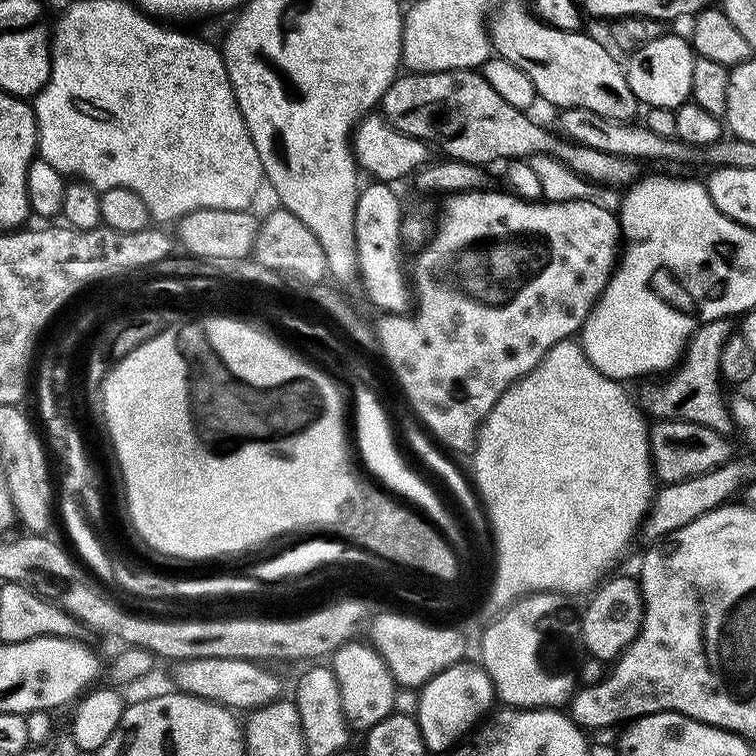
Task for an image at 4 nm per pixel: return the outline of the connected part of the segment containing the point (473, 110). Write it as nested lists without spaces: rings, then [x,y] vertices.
[[[463,68],[449,72],[397,75],[384,95],[382,115],[399,132],[425,142],[449,136],[448,148],[452,151],[449,153],[458,153],[459,160],[467,164],[489,166],[495,160],[513,162],[534,155],[550,155],[593,185],[617,190],[635,184],[642,176],[641,161],[575,144],[573,140],[535,124],[527,111],[515,108],[505,98],[500,98],[494,87],[476,70]]]

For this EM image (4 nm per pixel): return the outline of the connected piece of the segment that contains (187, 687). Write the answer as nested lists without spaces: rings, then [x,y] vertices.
[[[194,658],[182,660],[175,665],[176,684],[187,696],[197,696],[233,710],[261,708],[281,699],[280,680],[271,672],[271,667],[255,660],[242,658]]]

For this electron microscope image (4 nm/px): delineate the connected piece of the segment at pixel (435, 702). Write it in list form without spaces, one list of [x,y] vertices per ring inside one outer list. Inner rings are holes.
[[[461,662],[442,670],[419,689],[415,719],[429,753],[455,749],[493,711],[496,691],[492,689],[490,678],[483,667],[468,663]]]

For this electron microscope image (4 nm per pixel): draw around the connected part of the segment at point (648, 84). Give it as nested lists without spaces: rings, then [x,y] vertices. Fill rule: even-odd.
[[[665,34],[646,42],[646,46],[636,49],[626,60],[626,71],[630,90],[637,101],[648,108],[677,109],[689,103],[692,87],[690,77],[694,75],[694,53],[691,43],[680,36]]]

